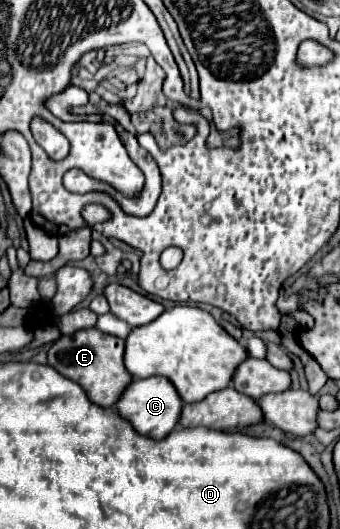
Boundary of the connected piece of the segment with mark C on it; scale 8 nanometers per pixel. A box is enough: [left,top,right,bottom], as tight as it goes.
[115,376,183,440]

